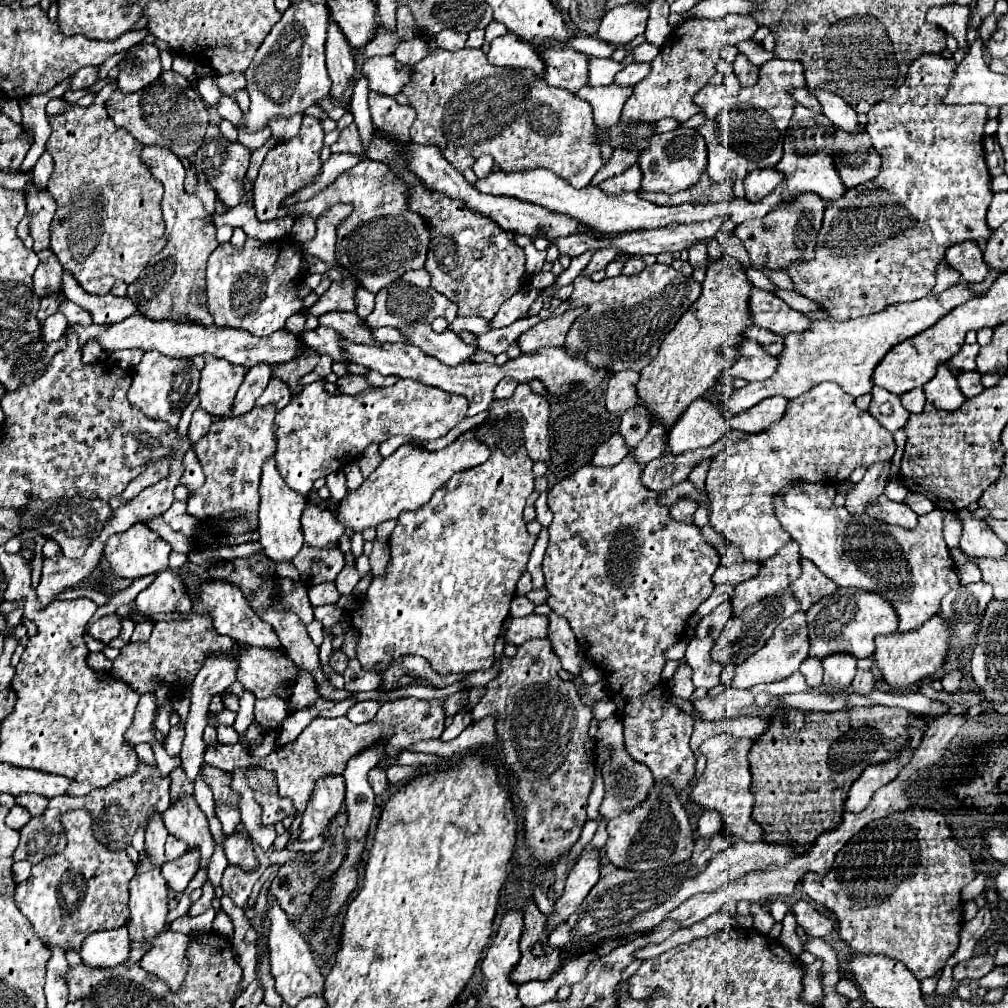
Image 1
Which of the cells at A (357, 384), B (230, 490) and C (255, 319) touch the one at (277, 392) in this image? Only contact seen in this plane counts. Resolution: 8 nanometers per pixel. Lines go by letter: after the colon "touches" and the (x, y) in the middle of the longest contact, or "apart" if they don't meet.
A: apart
B: touches (266, 407)
C: apart

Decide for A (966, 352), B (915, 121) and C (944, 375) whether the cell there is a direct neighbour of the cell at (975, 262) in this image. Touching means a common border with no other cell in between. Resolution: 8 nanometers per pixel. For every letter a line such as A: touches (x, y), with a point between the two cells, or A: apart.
A: apart
B: touches (956, 243)
C: apart

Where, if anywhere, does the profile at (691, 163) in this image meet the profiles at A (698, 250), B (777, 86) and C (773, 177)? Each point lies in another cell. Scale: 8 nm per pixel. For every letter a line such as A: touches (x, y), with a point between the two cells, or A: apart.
A: apart
B: touches (705, 147)
C: apart

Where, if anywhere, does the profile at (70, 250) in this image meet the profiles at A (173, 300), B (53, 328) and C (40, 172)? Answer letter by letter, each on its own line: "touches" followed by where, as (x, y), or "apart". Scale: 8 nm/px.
A: touches (161, 211)
B: apart
C: touches (52, 169)

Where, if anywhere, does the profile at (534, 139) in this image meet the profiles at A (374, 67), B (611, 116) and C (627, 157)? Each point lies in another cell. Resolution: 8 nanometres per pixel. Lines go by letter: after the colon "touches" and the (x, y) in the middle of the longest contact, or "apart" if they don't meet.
A: touches (411, 79)
B: touches (591, 107)
C: touches (595, 173)

